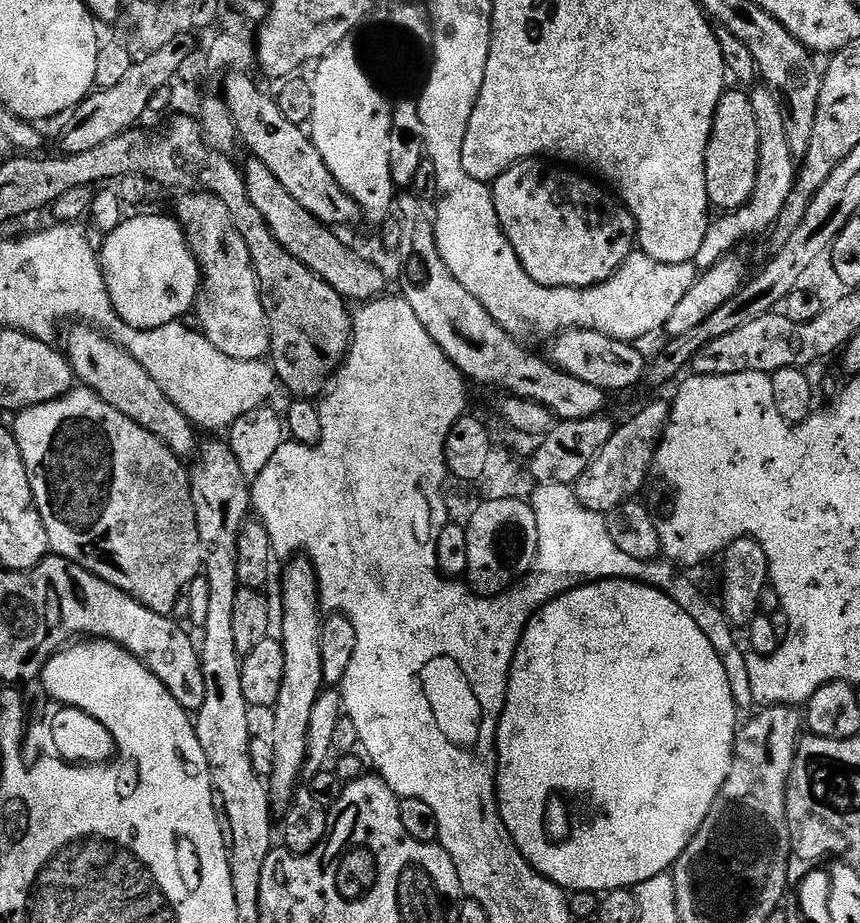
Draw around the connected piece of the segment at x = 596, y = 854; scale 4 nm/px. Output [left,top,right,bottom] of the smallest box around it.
[496,580,736,894]

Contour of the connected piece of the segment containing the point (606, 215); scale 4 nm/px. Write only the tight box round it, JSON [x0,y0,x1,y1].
[491,158,637,288]

